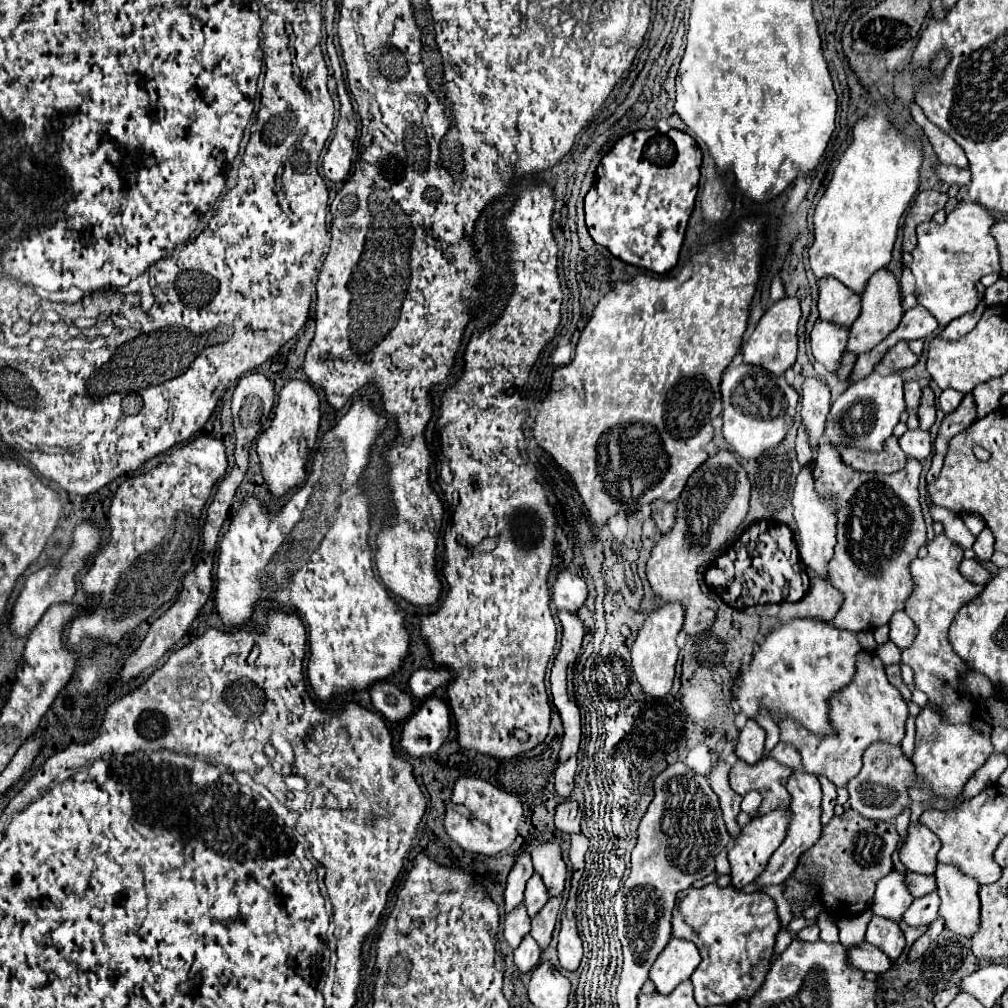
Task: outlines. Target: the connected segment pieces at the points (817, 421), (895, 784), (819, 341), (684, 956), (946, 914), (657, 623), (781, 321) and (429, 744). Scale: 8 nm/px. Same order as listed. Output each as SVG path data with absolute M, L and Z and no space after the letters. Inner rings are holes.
M807 378L803 382L801 392L801 418L803 424L809 428L809 444L813 450L823 438L829 406L831 406L831 394L827 384L817 378Z
M873 744L863 754L863 768L859 776L849 780L849 804L853 810L857 810L861 816L871 820L885 820L895 822L897 814L903 812L903 808L909 804L907 788L915 780L915 768L909 758L905 758L903 750L893 744Z
M821 318L815 322L811 330L811 352L815 360L821 362L831 374L835 374L837 364L841 362L847 338L849 338L847 326L839 326Z
M671 938L665 950L657 956L649 978L655 982L657 992L673 992L679 982L691 978L699 962L701 954L693 942Z
M937 862L935 868L935 878L937 878L937 894L941 898L941 908L939 908L939 916L945 920L945 926L951 928L957 934L963 934L967 938L971 938L977 930L979 930L979 882L967 874L963 874L957 866L953 864L941 864Z
M663 604L657 612L651 612L643 626L637 632L637 638L631 646L631 658L633 658L633 672L637 676L637 682L641 684L643 692L653 698L665 698L673 686L675 676L675 662L679 648L675 644L675 636L683 626L683 608L681 604Z
M781 298L779 302L771 304L763 318L757 322L753 334L743 344L743 362L755 364L769 370L775 376L781 376L787 368L795 364L797 358L797 324L801 318L799 298Z
M441 698L423 700L421 708L411 714L401 730L399 746L409 756L435 754L449 734L449 708Z

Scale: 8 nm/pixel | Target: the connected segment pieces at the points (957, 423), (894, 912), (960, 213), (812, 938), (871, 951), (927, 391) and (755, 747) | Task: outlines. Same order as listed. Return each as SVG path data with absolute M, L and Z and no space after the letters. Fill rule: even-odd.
M965 394L965 398L961 400L959 408L945 414L943 422L941 422L941 428L939 428L939 434L935 438L935 456L933 456L933 464L927 472L927 480L935 480L937 474L941 472L941 466L943 466L943 458L945 458L945 452L947 452L947 444L949 440L965 430L967 426L973 424L973 420L977 418L977 406L975 406L975 398L973 394Z
M891 870L885 878L877 882L871 910L877 916L885 916L889 920L899 922L905 908L909 908L911 902L913 902L913 896L905 886L905 872Z
M975 202L961 204L951 214L947 214L945 224L937 224L935 220L917 226L917 246L911 252L911 272L915 276L915 296L921 306L925 306L941 326L959 318L961 314L973 312L977 304L973 304L975 282L985 274L999 274L999 252L997 242L991 236L991 226L995 218L985 208L975 208Z
M817 924L805 926L801 932L797 932L797 938L805 940L805 942L817 942L819 940L819 926Z
M869 942L847 948L847 964L859 968L861 972L875 972L875 974L883 974L891 968L891 960L879 948L873 948L873 944Z
M929 386L923 388L923 398L921 398L921 406L919 406L917 416L919 416L919 428L923 428L923 430L929 430L933 426L933 422L935 422L935 396Z
M747 720L747 724L739 734L735 754L747 764L755 764L757 760L763 758L763 750L765 750L765 730L755 720Z

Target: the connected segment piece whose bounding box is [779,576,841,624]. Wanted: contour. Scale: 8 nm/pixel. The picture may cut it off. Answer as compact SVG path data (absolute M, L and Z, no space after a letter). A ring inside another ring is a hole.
M815 576L811 578L809 592L799 602L781 602L779 606L779 624L795 618L813 618L831 624L837 608L841 608L841 592L837 592L827 580L817 580Z

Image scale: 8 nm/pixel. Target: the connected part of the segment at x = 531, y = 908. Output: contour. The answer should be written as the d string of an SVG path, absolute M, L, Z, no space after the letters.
M533 874L531 876L531 880L527 882L527 890L525 890L525 906L527 906L527 912L529 912L529 916L533 918L545 904L547 904L547 900L549 900L549 896L547 896L547 892L545 892L545 884L543 884L543 880L541 880L541 876L537 876L537 874Z

